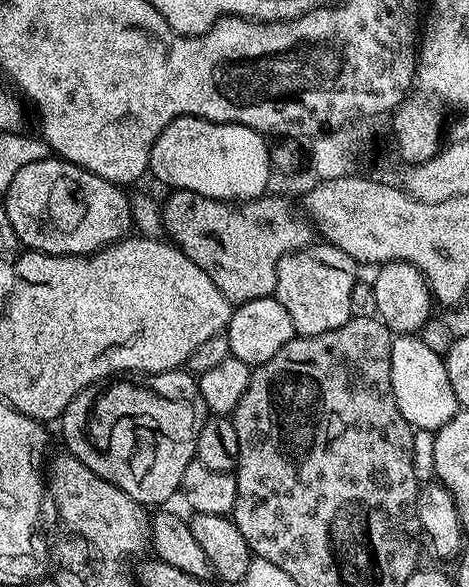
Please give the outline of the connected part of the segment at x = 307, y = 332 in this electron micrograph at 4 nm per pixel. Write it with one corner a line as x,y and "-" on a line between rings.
311,243
280,259
273,296
277,297
284,311
288,311
297,336
324,335
350,321
355,312
354,284
358,281
358,269
352,258
329,243

